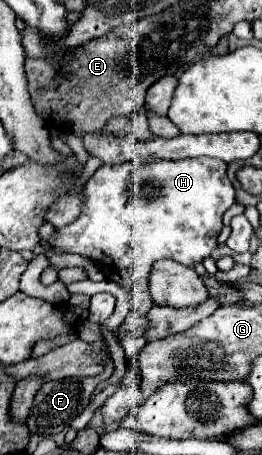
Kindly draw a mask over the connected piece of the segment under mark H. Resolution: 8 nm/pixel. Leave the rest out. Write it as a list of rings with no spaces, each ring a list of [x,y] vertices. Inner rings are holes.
[[[195,157],[195,159],[181,159],[181,161],[147,161],[145,165],[139,165],[139,167],[133,167],[133,163],[125,163],[125,165],[113,165],[113,167],[97,169],[93,173],[93,177],[89,177],[89,181],[85,183],[85,209],[83,209],[83,213],[71,225],[65,225],[61,229],[55,229],[53,237],[49,239],[49,245],[51,247],[57,247],[57,249],[61,249],[65,253],[77,253],[77,255],[85,255],[85,257],[93,259],[102,269],[107,279],[123,285],[127,289],[129,297],[135,301],[131,313],[137,317],[139,329],[145,331],[147,329],[145,315],[155,305],[148,291],[149,275],[153,268],[153,263],[157,259],[173,259],[173,261],[179,261],[179,263],[185,263],[185,265],[193,265],[195,261],[203,261],[205,257],[209,257],[211,251],[217,247],[217,235],[219,235],[219,231],[223,227],[223,213],[235,203],[235,189],[231,185],[231,181],[227,179],[227,173],[225,171],[227,171],[227,165],[223,161],[213,159],[213,157]]]

